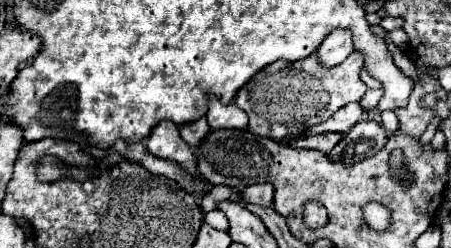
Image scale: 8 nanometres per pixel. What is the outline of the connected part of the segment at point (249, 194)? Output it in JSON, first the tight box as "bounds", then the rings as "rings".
{"bounds":[243,183,273,207],"rings":[[[259,183],[253,187],[245,187],[243,189],[243,201],[261,205],[261,207],[271,207],[273,205],[273,187],[271,183]]]}

